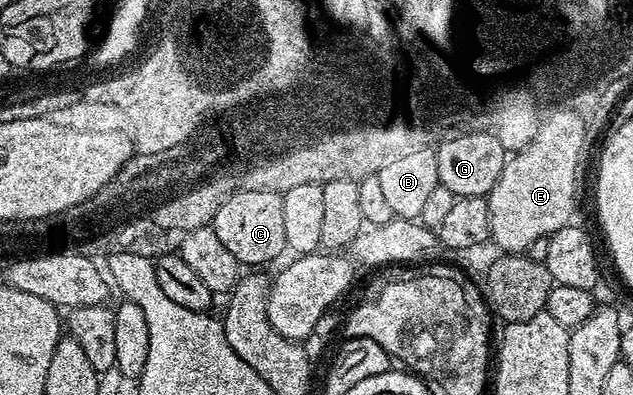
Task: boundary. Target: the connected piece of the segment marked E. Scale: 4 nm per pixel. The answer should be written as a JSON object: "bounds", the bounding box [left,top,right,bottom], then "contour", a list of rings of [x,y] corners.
{"bounds":[487,115,581,253],"contour":[[[557,115],[549,123],[542,120],[533,140],[506,159],[503,174],[487,197],[489,235],[502,253],[524,253],[535,238],[550,237],[574,219],[579,184],[573,181],[573,169],[580,144],[581,121],[572,115]]]}

